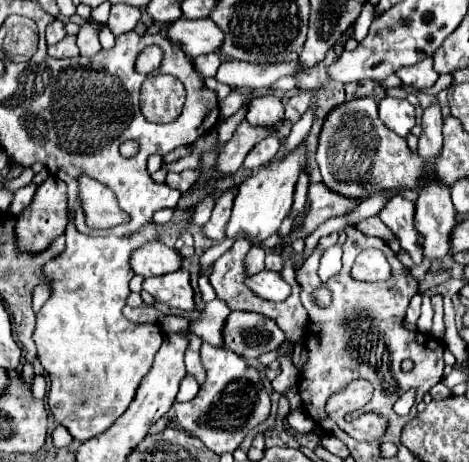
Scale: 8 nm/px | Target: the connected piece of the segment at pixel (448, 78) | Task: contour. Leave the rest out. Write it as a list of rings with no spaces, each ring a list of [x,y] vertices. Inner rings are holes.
[[[440,75],[438,81],[434,83],[434,87],[432,89],[422,89],[422,93],[426,93],[426,95],[438,95],[442,89],[448,89],[450,85],[452,85],[452,75]]]

